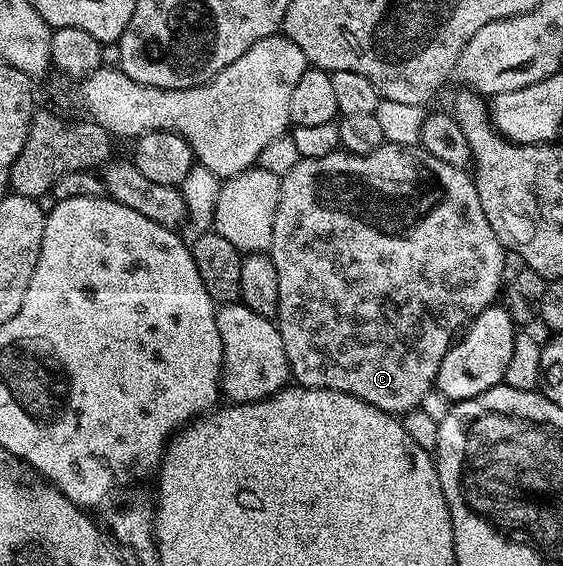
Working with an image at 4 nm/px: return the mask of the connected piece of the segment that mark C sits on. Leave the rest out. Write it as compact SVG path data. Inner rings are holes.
M385 143L383 147L374 149L374 153L365 155L338 149L326 157L298 160L294 169L286 172L280 181L270 254L274 269L278 269L278 309L274 322L280 328L291 378L301 387L324 387L328 391L353 395L382 409L387 415L397 417L417 410L423 404L420 402L428 394L433 394L442 357L446 357L461 328L499 300L496 298L504 283L504 267L506 271L506 248L498 241L494 229L490 229L486 213L482 213L482 201L478 201L473 176L463 167L438 161L438 157L419 145L407 147L397 143Z

